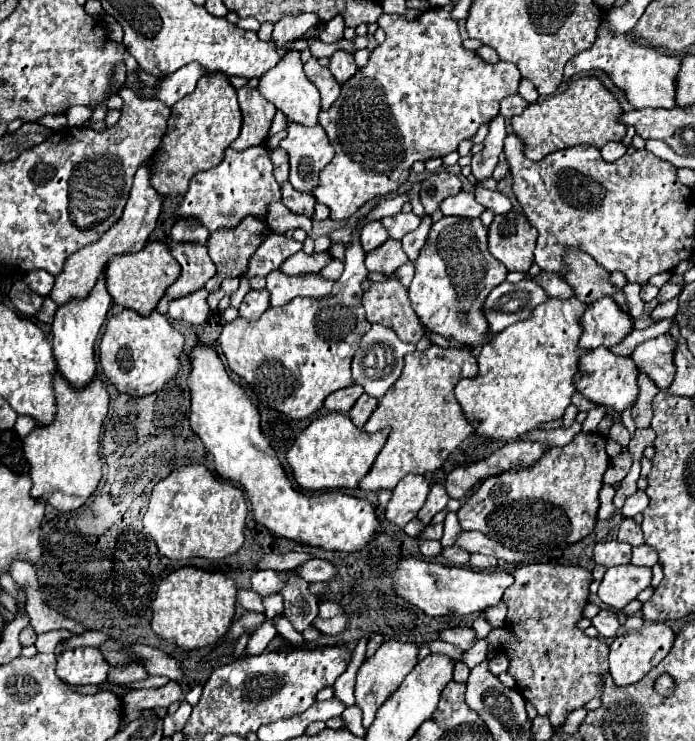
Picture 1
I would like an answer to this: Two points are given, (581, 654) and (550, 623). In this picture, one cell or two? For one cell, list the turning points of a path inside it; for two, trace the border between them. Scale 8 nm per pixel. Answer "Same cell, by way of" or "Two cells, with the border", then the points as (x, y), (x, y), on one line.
Same cell, by way of (563, 630)

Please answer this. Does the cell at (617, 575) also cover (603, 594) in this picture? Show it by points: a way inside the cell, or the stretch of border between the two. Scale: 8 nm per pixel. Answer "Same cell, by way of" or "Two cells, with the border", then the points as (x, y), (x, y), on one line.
Same cell, by way of (609, 583)

